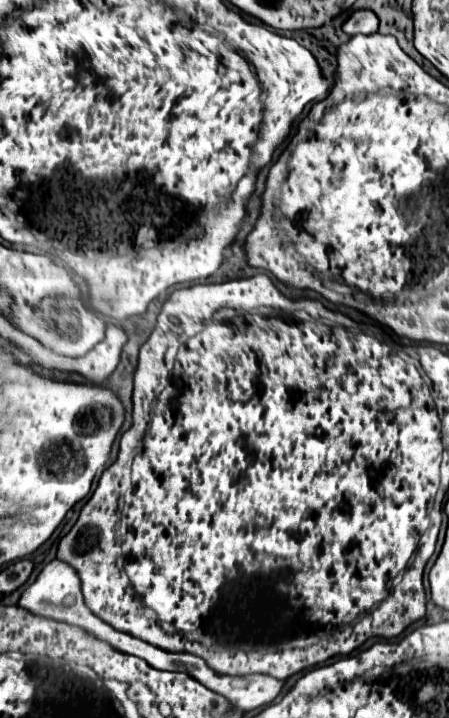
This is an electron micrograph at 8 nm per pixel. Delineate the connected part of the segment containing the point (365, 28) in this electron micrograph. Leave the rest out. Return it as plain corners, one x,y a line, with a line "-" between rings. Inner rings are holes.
368,9
354,11
354,13
350,15
350,19
344,23
342,29
344,29
344,33
348,33
348,35
358,35
358,33
362,33
362,35
372,35
372,33
378,31
378,17
376,17
372,11
368,11

